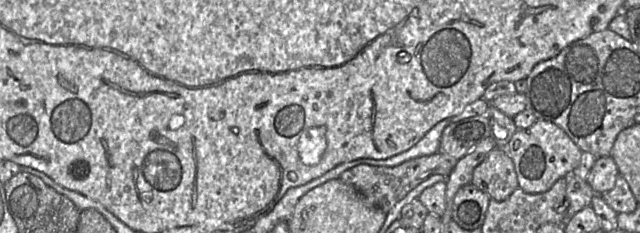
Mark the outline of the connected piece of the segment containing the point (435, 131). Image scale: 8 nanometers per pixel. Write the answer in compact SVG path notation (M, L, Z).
M448 119L440 121L410 149L394 155L385 161L384 159L357 159L357 161L360 165L372 164L372 166L393 167L414 158L433 155L439 152L442 133L450 123L452 121Z

